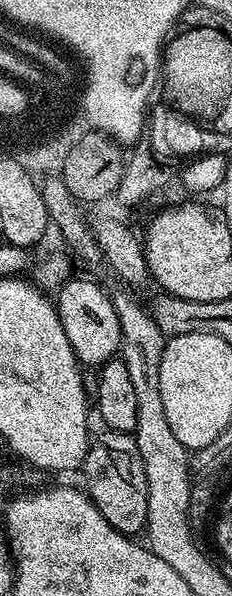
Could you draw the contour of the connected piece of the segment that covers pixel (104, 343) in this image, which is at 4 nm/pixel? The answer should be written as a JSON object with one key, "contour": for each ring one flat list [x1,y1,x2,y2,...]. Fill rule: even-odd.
{"contour":[[71,276,57,290,57,309,61,328,69,336,69,344,84,367,98,368,120,353,122,330,112,295,87,278]]}

